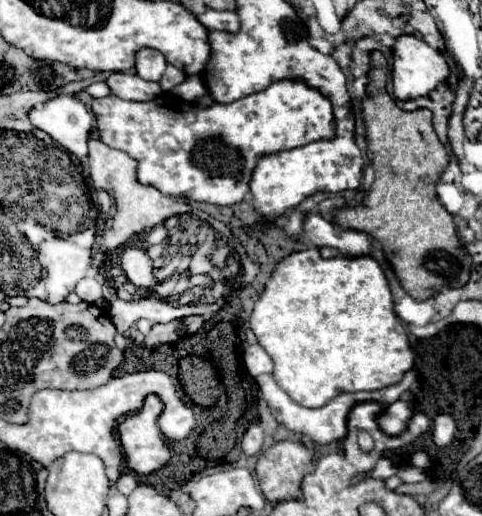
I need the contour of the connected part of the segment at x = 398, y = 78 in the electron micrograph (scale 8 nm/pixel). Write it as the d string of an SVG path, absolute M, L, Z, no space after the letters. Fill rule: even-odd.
M401 35L393 45L393 89L397 99L415 99L421 95L429 95L437 83L445 81L449 75L449 65L445 57L431 49L421 37Z

